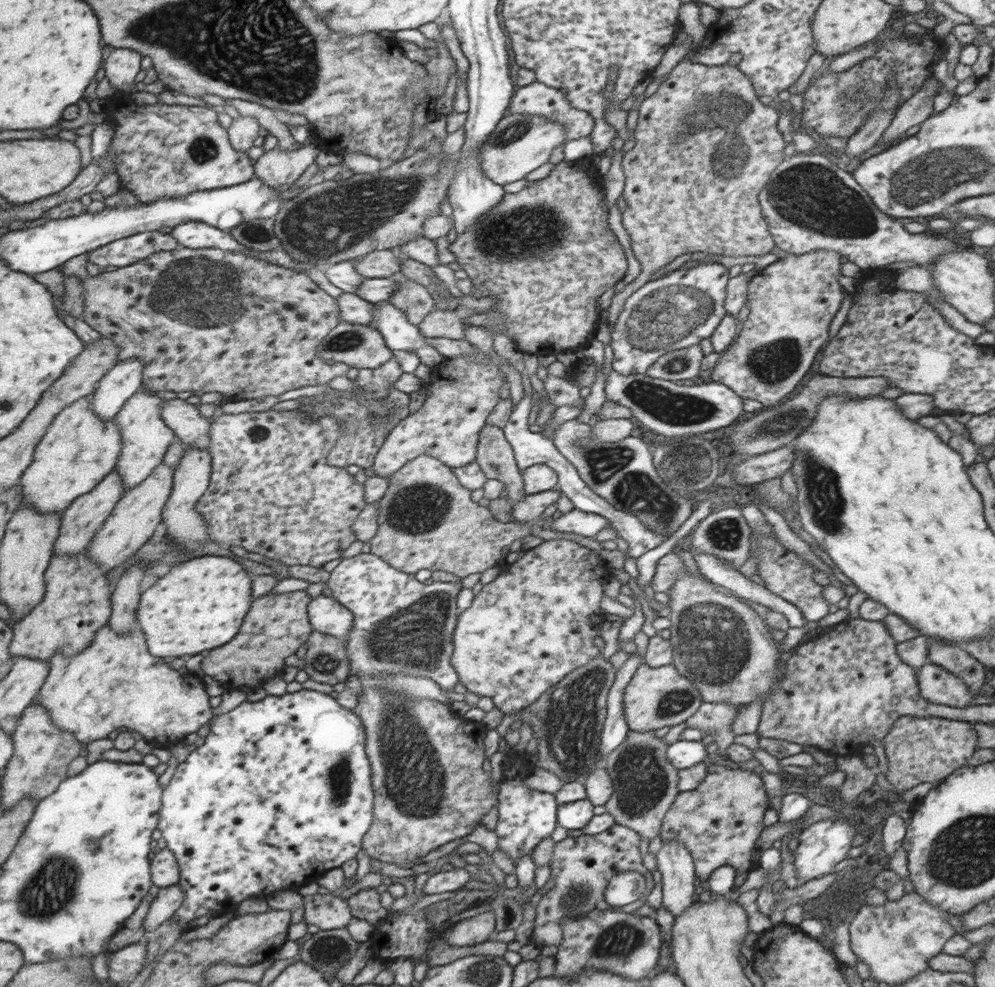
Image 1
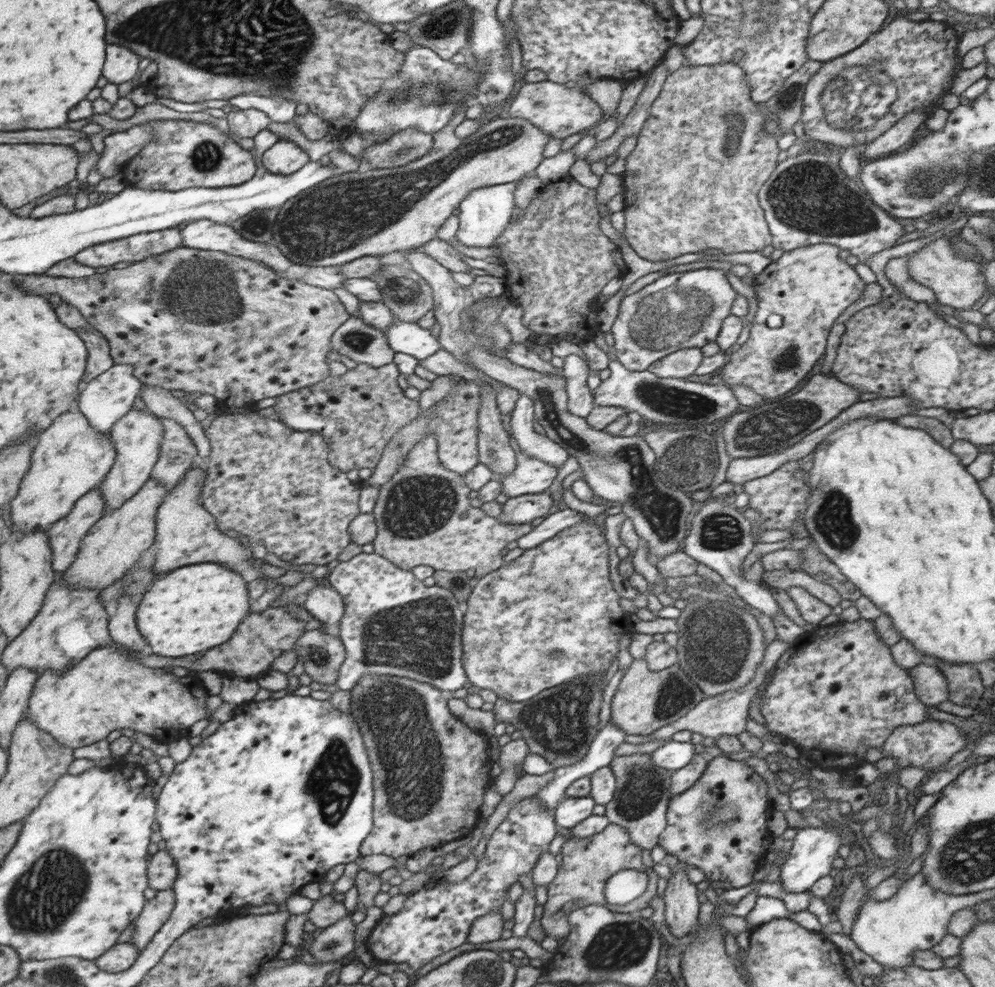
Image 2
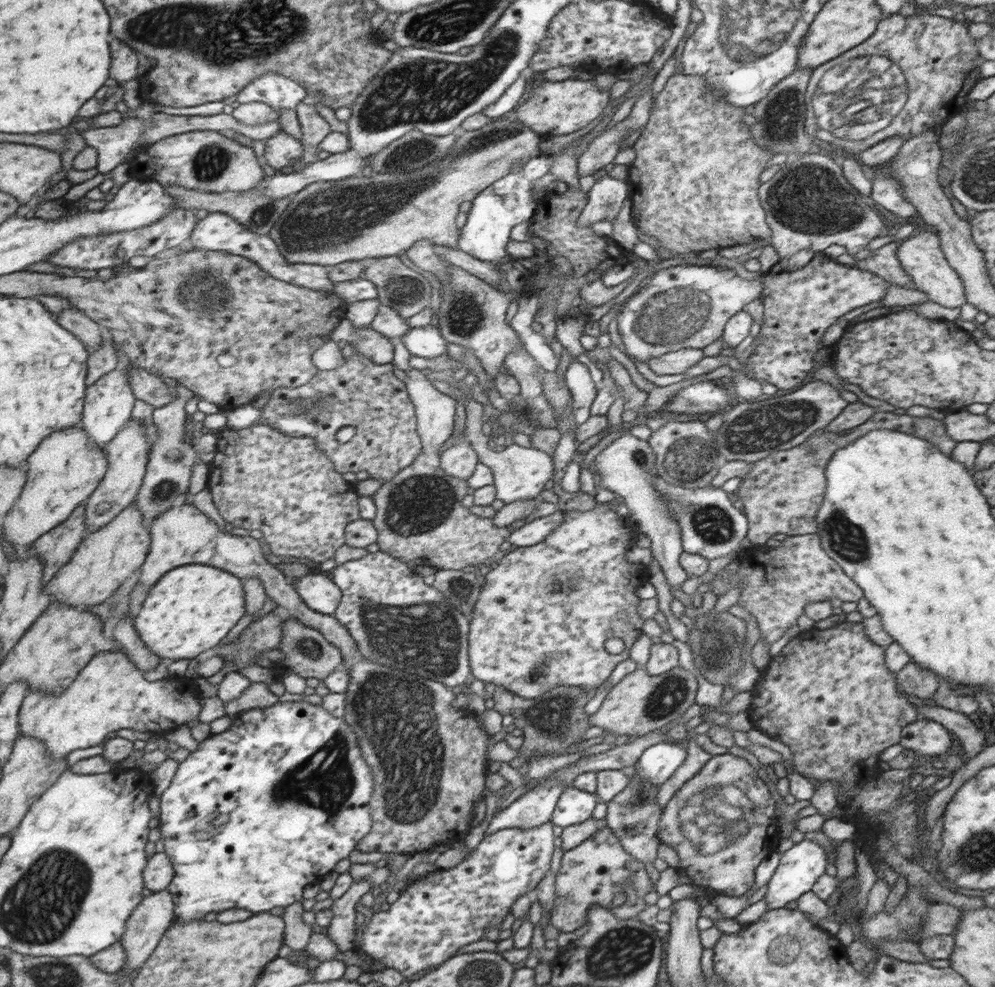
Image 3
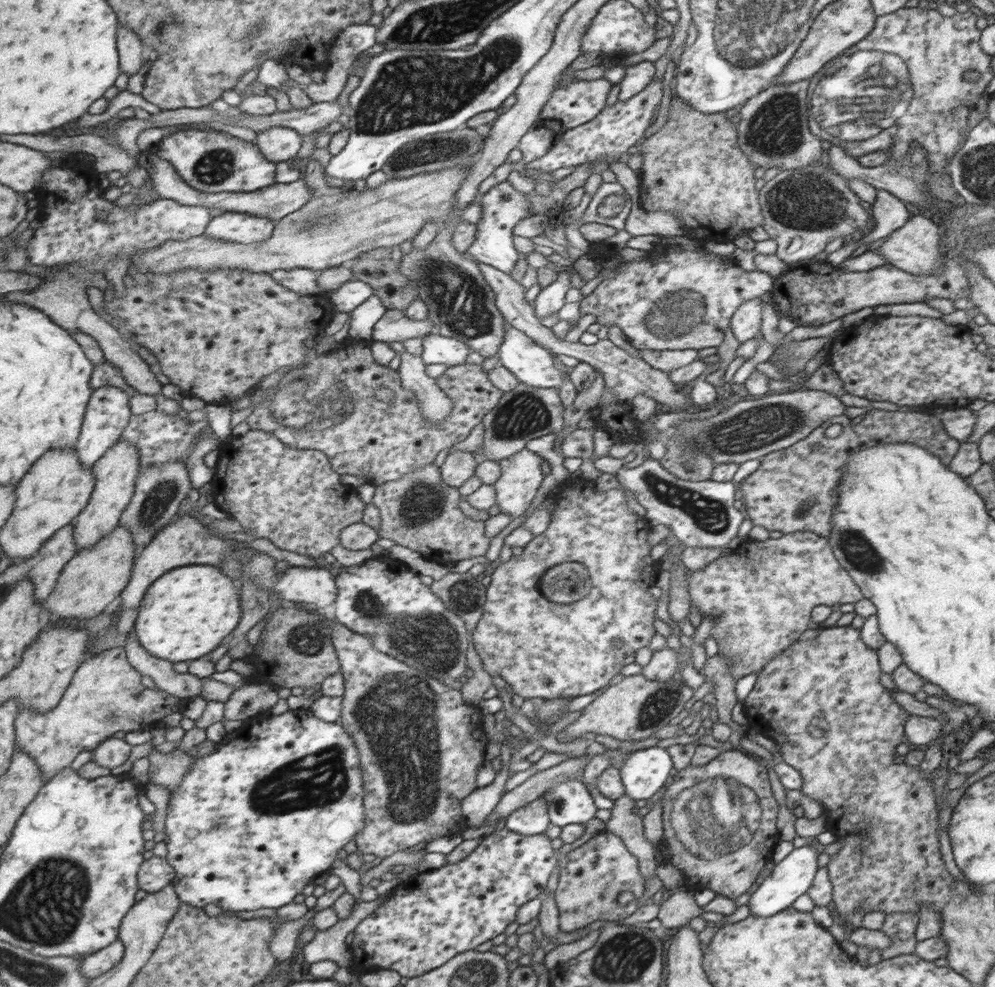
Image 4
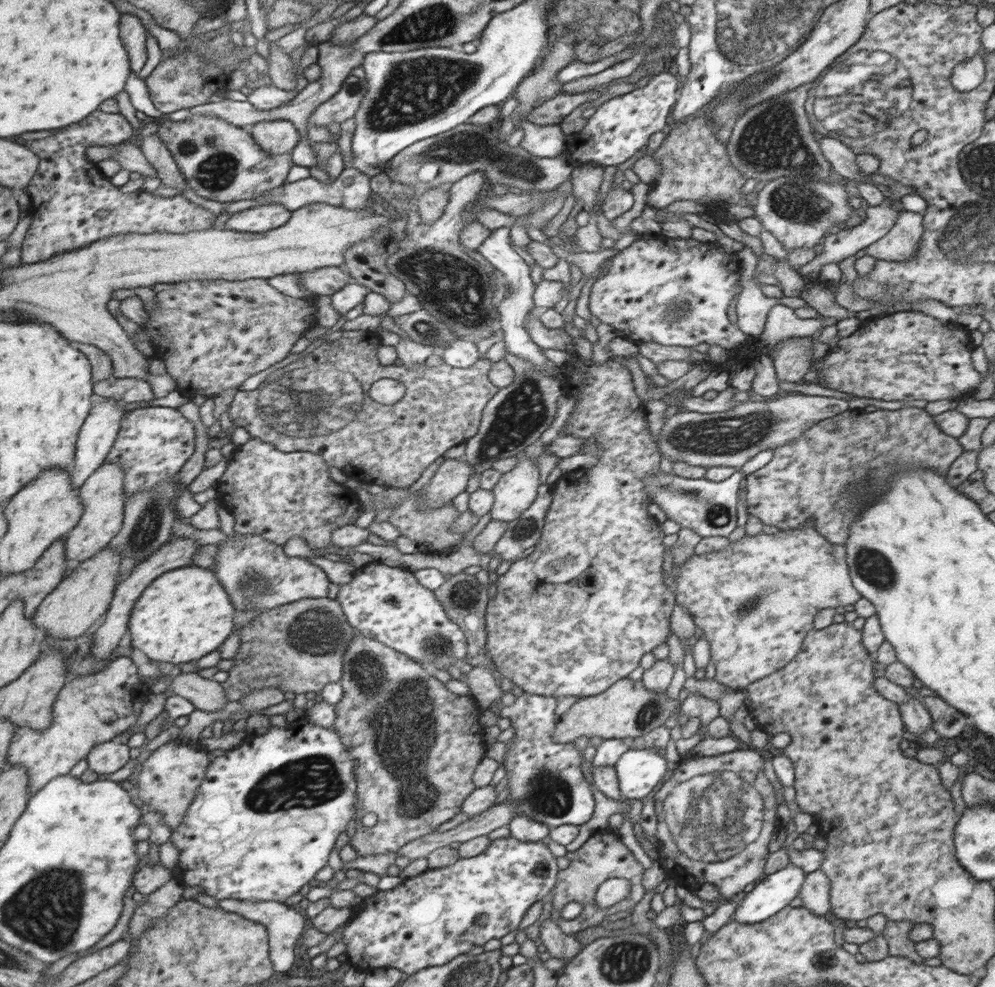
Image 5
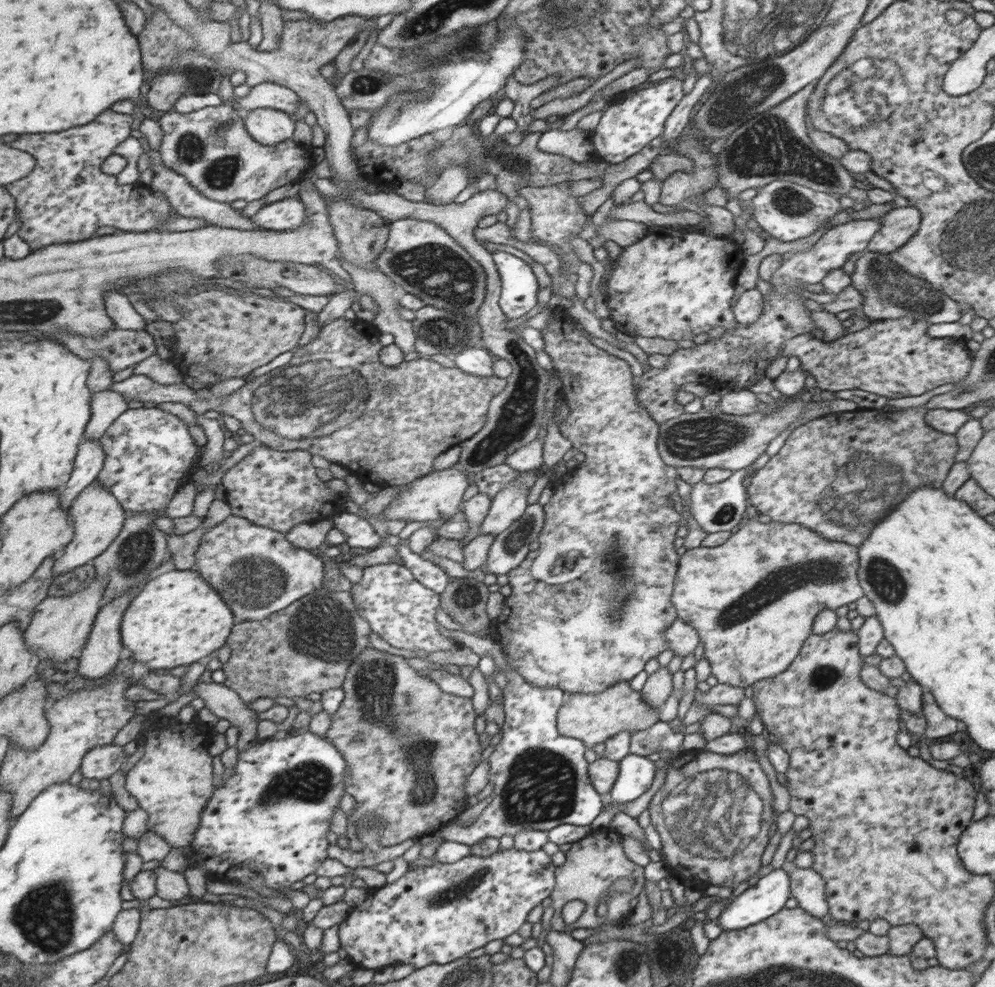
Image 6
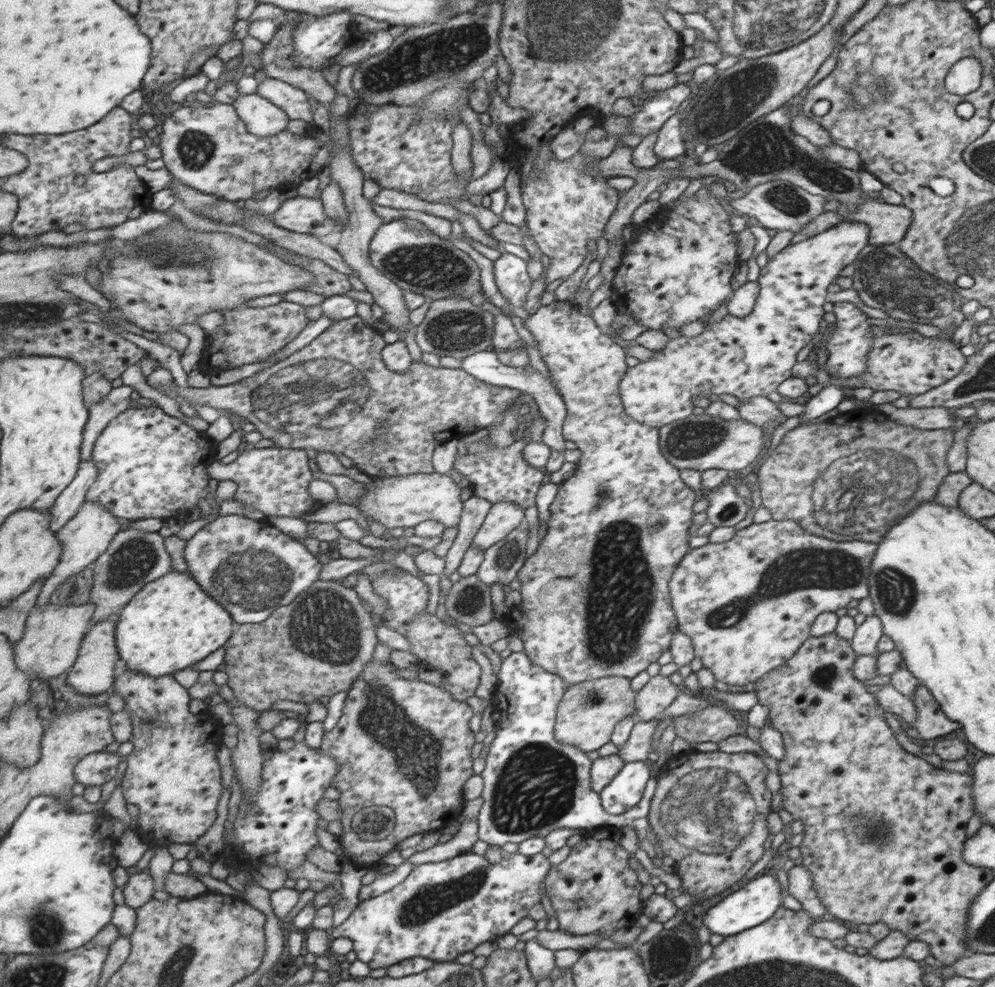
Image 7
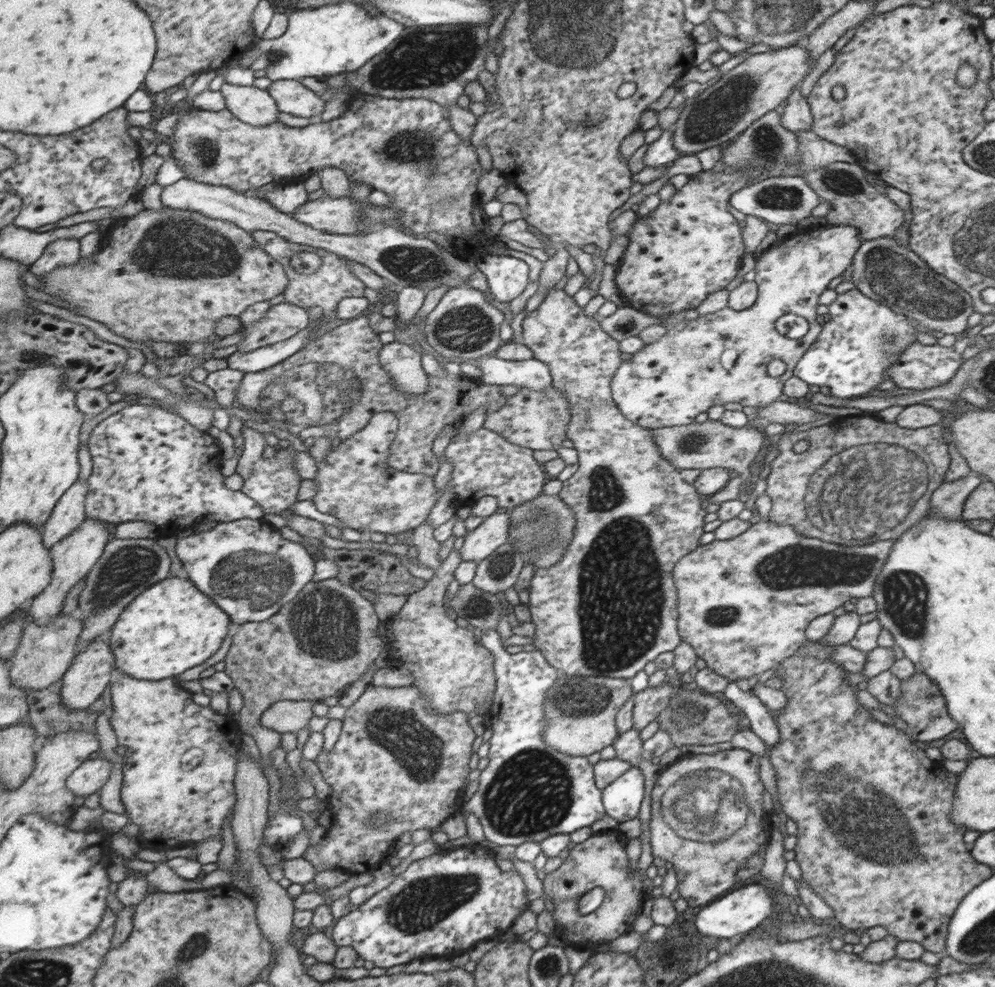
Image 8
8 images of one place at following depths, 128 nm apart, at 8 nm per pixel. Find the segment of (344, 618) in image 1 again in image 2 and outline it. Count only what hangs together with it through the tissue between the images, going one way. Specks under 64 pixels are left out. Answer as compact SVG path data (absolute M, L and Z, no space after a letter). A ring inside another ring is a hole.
M319 584L304 599L304 608L307 609L314 618L324 622L324 626L340 626L344 618L345 601L341 594L326 584Z

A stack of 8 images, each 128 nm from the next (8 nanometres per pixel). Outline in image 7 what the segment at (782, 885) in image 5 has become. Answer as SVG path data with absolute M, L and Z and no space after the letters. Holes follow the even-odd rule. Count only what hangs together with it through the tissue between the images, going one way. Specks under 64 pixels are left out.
M765 873L755 876L742 888L725 896L713 907L707 909L702 917L702 925L709 930L710 934L720 934L722 937L731 936L767 921L773 914L773 910L781 904L779 900L781 900L781 888L774 874Z

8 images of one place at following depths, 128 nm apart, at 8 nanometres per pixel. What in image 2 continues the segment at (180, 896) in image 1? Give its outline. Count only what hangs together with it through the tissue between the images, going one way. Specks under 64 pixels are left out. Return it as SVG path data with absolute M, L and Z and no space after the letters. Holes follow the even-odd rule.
M173 889L158 891L147 901L144 912L134 921L135 928L131 943L140 948L140 952L153 940L161 927L169 920L176 905Z

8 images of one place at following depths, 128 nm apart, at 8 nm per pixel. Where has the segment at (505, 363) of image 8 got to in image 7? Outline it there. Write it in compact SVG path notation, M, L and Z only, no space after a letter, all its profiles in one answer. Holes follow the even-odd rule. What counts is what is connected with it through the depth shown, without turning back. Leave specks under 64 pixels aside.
M494 350L479 351L475 354L466 356L460 359L461 366L467 374L473 375L473 378L480 380L481 382L500 387L507 387L510 389L518 389L523 393L529 394L534 398L536 402L538 412L546 420L545 428L543 429L540 441L546 444L551 450L561 451L563 450L563 461L575 463L579 461L581 455L580 450L565 449L565 440L562 437L562 422L566 415L565 403L556 391L556 388L552 383L549 383L539 371L533 369L530 365L526 366L505 366L498 361Z

